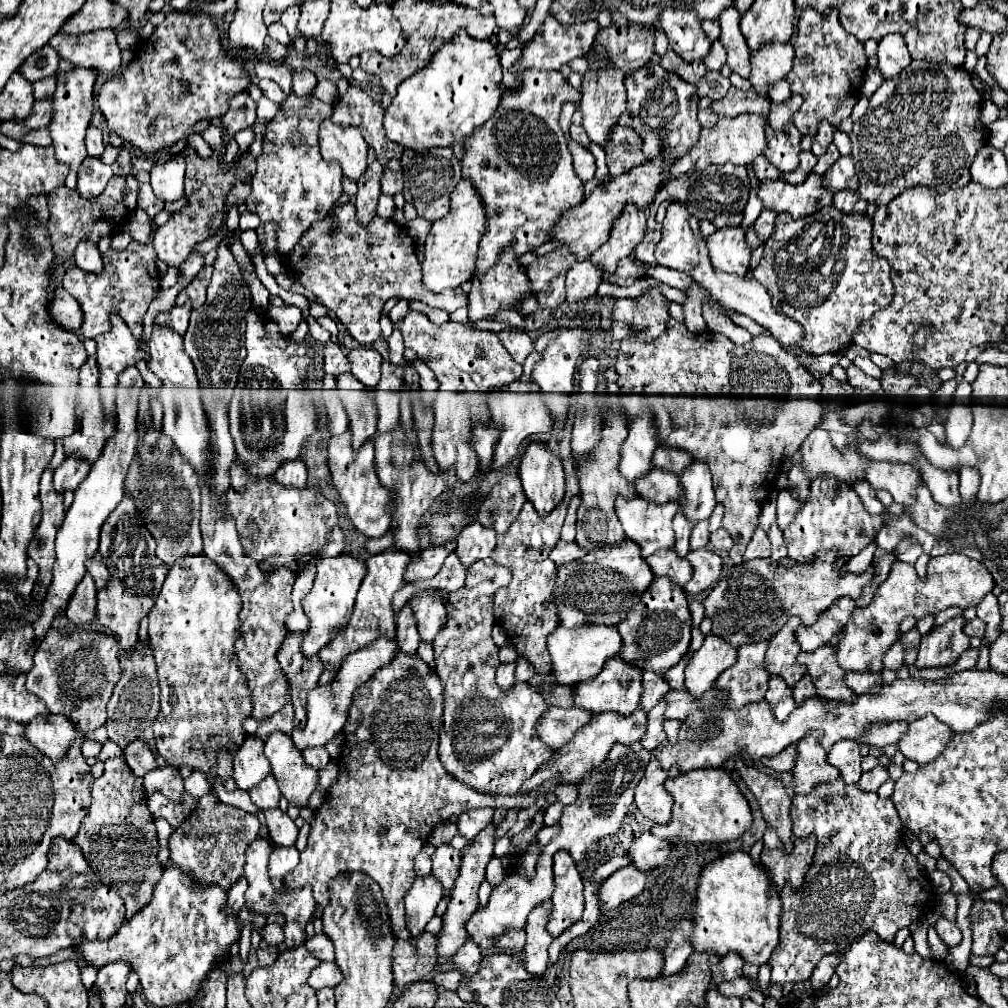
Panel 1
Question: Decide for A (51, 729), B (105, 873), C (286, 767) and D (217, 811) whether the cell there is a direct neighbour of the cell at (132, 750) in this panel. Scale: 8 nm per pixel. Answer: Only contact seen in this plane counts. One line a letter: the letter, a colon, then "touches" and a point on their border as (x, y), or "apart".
A: apart
B: touches (132, 771)
C: apart
D: apart

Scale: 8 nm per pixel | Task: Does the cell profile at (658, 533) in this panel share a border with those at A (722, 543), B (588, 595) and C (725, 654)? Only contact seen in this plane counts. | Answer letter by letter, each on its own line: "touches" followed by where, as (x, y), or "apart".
A: apart
B: touches (638, 546)
C: apart

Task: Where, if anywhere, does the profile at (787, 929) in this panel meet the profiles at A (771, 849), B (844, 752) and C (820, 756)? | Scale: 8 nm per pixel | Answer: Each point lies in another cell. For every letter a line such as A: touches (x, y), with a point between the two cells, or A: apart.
A: touches (808, 868)
B: touches (846, 782)
C: touches (815, 787)

